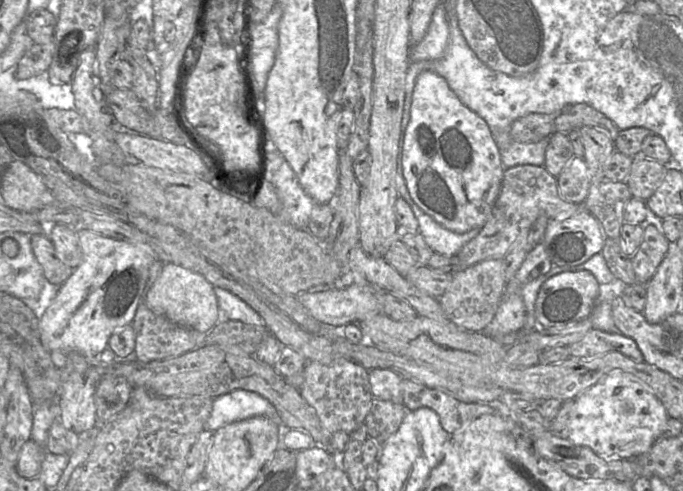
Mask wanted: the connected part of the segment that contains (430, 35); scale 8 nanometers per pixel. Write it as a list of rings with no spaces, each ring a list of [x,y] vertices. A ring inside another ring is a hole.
[[[439,4],[432,15],[429,28],[424,38],[413,46],[411,62],[432,61],[441,58],[449,42],[449,26],[446,12]]]

